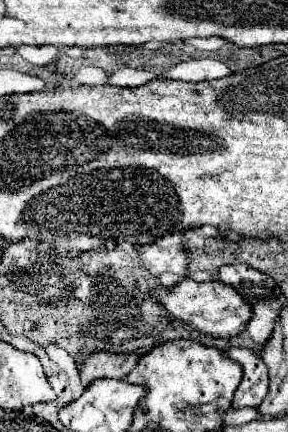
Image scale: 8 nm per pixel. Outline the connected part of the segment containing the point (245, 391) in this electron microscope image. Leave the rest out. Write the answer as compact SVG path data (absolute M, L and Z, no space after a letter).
M233 347L227 357L243 367L243 379L235 391L233 407L257 407L267 395L267 367L261 357L249 349Z

